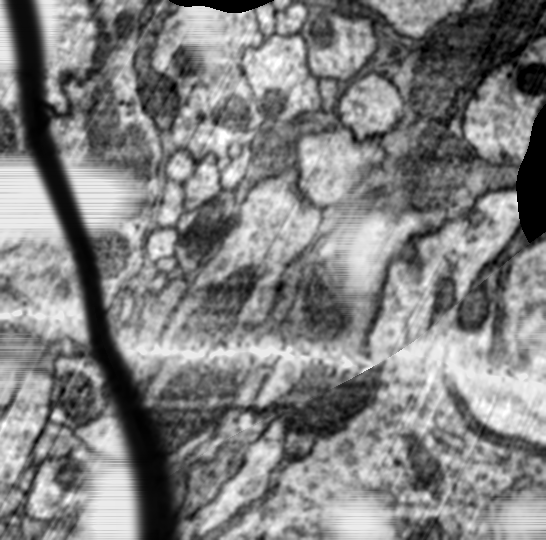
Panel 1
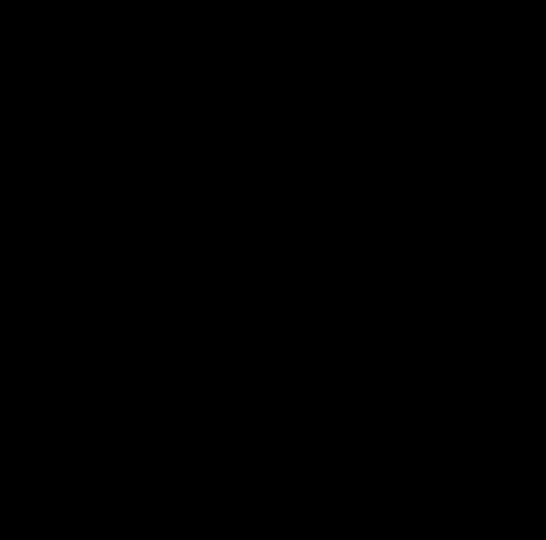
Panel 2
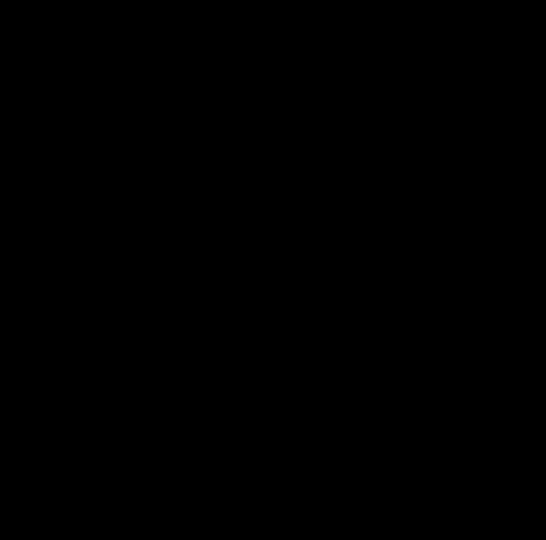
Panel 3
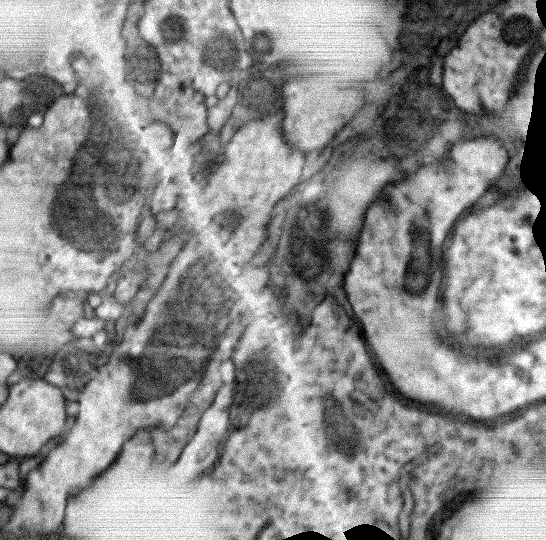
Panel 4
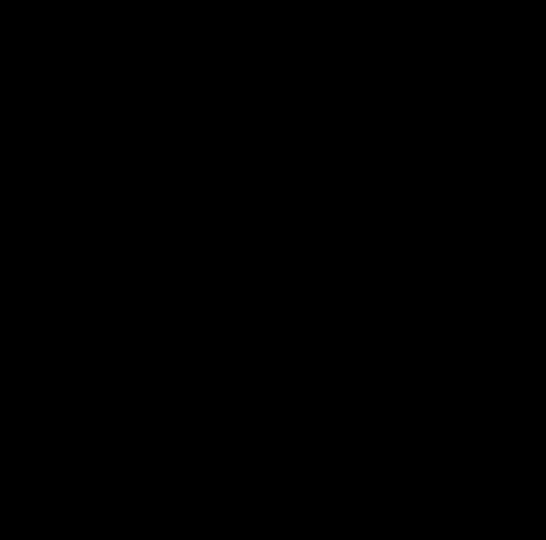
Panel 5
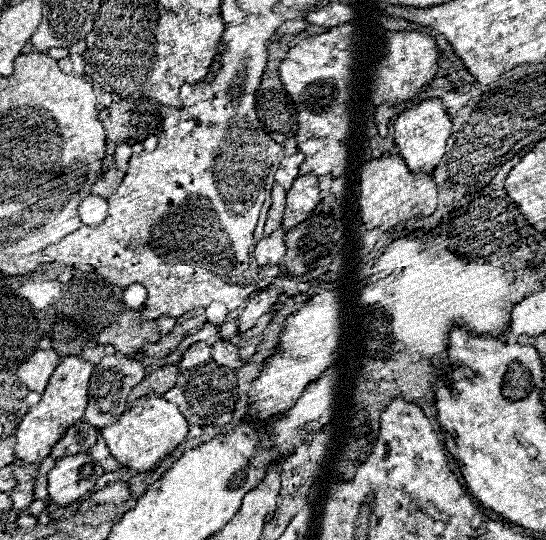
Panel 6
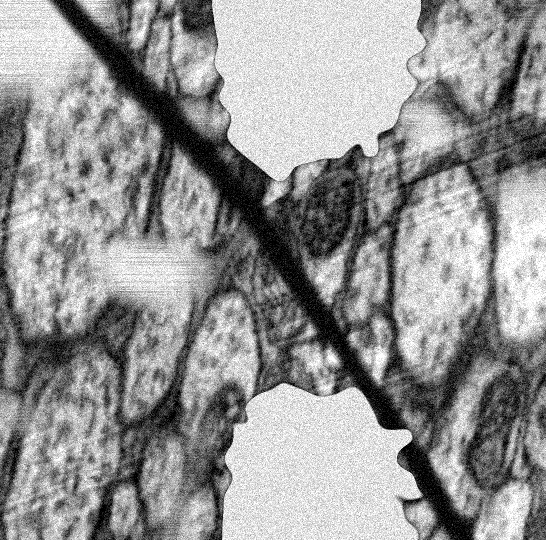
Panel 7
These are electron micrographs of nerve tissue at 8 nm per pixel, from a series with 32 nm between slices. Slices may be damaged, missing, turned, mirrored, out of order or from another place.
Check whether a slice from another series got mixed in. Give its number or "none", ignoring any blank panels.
7

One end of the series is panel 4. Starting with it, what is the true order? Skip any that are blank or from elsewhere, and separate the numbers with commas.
4, 1, 6

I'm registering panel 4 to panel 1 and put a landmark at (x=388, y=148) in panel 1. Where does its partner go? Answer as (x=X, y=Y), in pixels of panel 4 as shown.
(x=371, y=94)

